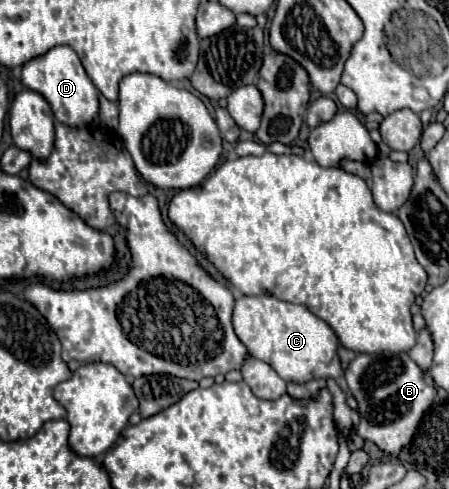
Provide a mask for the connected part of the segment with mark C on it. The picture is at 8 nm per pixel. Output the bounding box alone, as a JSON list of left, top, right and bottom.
[232,294,344,384]

